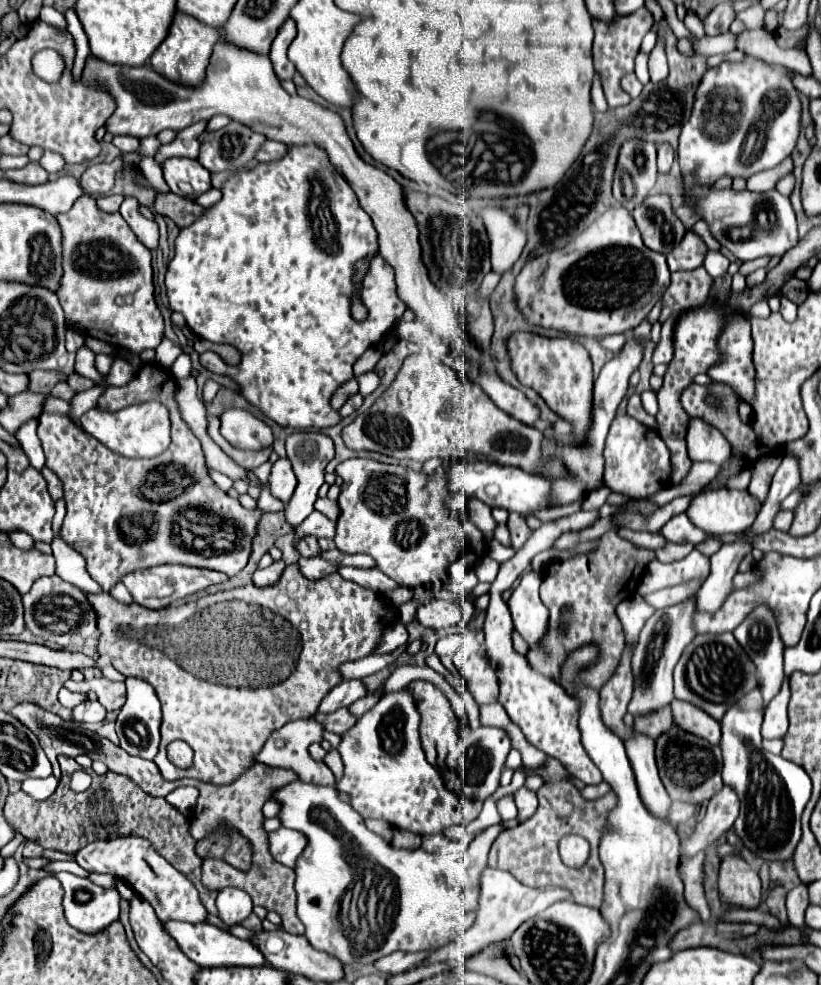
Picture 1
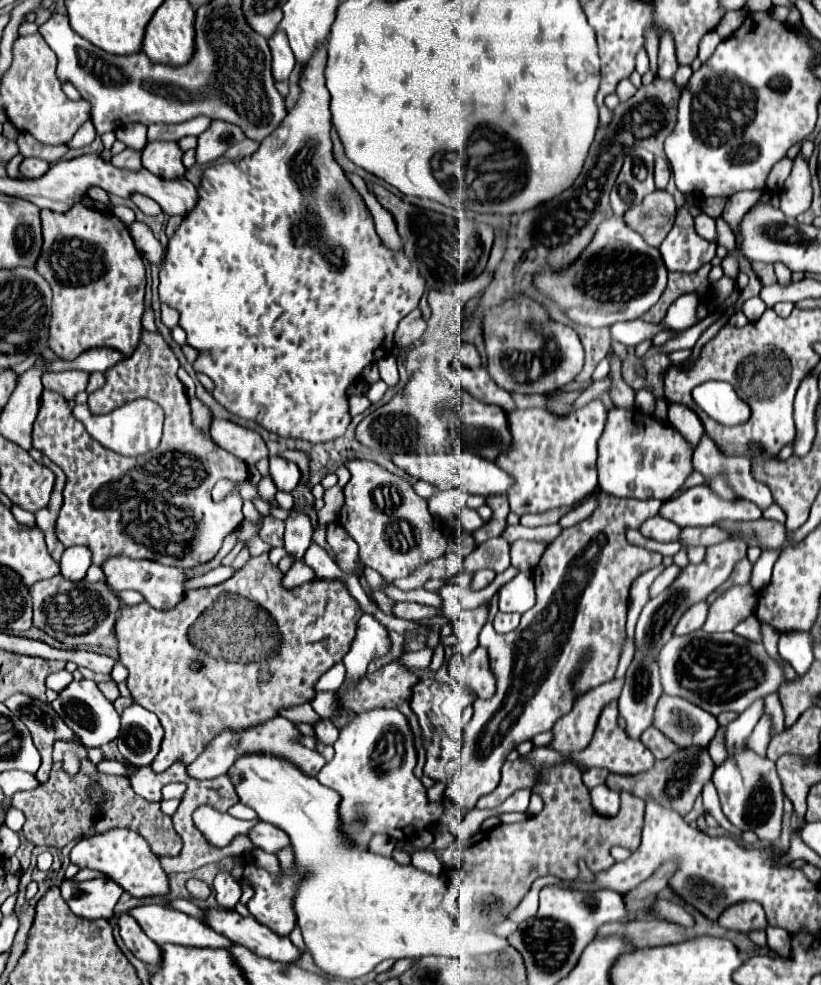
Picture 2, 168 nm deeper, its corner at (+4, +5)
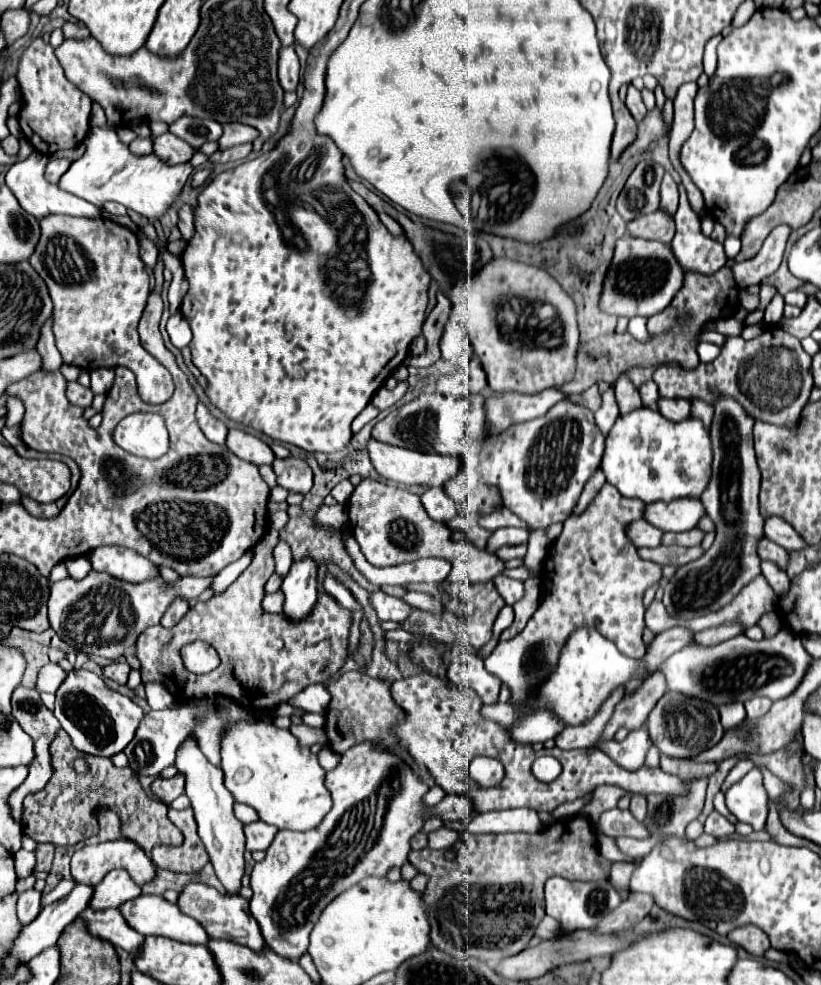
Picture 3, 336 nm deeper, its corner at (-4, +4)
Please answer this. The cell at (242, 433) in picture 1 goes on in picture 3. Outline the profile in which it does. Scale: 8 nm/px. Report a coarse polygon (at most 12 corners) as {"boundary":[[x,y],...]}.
{"boundary":[[229,430],[227,448],[255,466],[273,464],[273,450],[253,434]]}

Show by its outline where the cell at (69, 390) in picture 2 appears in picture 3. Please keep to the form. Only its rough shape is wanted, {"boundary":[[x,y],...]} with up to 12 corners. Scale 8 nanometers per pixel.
{"boundary":[[69,382],[67,398],[79,408],[89,408],[93,392],[79,382]]}

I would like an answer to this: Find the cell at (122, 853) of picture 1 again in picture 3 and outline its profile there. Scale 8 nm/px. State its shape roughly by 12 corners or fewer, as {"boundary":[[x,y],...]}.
{"boundary":[[131,840],[79,848],[71,876],[95,886],[127,870],[139,886],[155,878],[153,860]]}

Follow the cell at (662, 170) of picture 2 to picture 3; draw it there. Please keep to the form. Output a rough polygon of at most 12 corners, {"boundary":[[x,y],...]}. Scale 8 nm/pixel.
{"boundary":[[671,174],[661,182],[661,208],[675,216],[679,204],[677,184]]}

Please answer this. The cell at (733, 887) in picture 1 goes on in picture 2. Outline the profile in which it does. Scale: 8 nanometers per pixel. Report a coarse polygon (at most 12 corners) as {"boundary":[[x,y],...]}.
{"boundary":[[735,903],[717,919],[721,927],[747,933],[765,929],[761,903]]}

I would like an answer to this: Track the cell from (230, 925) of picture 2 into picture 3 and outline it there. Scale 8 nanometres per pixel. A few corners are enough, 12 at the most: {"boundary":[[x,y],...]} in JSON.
{"boundary":[[191,882],[177,900],[209,938],[263,950],[249,902]]}

